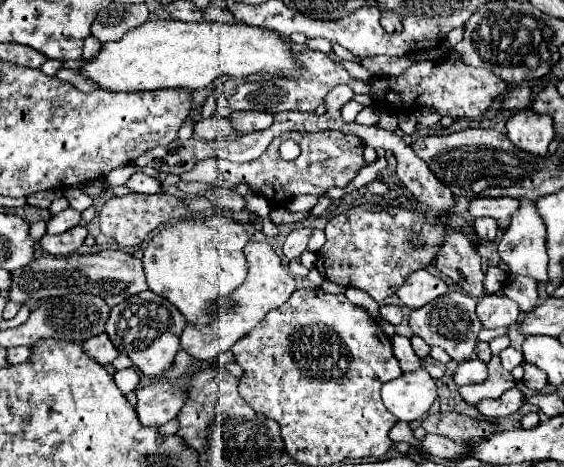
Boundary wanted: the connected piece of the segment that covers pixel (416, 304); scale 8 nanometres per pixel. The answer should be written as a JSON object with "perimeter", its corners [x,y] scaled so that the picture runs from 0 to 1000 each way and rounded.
{"perimeter":[[[743,576],[729,585],[729,593],[718,597],[718,606],[704,619],[704,636],[729,662],[743,662],[757,653],[761,645],[789,632],[796,623],[793,606],[771,589],[764,589],[754,576]]]}

